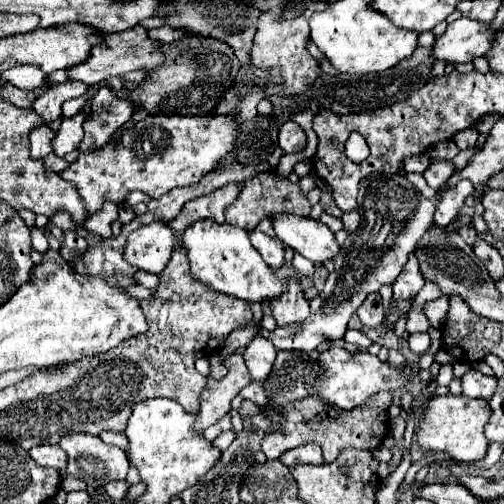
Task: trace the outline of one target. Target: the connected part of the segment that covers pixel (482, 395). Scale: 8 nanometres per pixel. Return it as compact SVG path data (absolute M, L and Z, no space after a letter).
M469 369L463 377L461 377L461 387L463 387L463 395L465 397L475 397L475 399L491 399L495 387L497 387L497 379L495 377L487 377L481 371Z

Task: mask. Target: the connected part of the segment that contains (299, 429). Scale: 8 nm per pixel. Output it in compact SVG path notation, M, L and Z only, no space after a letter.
M381 391L381 395L375 395L373 399L369 399L365 407L357 407L353 411L331 407L319 397L309 397L297 403L297 407L289 407L289 411L285 411L285 415L289 415L289 421L281 431L273 435L265 435L261 451L267 455L267 459L279 459L279 455L283 455L285 451L311 441L323 449L325 463L333 463L333 459L337 459L345 447L375 451L383 443L383 439L389 435L387 409L391 407L391 403L393 403L393 397L387 391Z

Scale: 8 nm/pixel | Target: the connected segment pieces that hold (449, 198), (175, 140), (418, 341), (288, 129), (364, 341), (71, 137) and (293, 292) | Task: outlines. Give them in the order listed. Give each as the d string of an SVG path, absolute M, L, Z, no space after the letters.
M461 179L455 187L445 189L441 193L437 211L435 211L435 223L439 227L447 227L459 213L459 209L465 205L465 199L473 195L473 183L467 179Z
M151 115L131 127L117 145L107 143L101 151L81 153L79 159L61 173L69 179L89 207L89 215L101 209L105 199L121 205L133 189L157 199L169 189L195 185L233 153L239 139L239 123L233 115Z
M411 333L409 335L409 347L415 353L423 353L429 347L429 335L427 333Z
M293 121L283 123L279 129L279 147L285 153L301 153L307 147L305 131Z
M347 329L347 333L345 333L343 339L351 347L359 347L359 349L367 349L371 345L371 339L367 335L363 335L361 331L355 331L355 329Z
M77 113L71 119L63 119L57 137L53 141L53 151L57 157L65 157L67 153L73 153L79 149L79 143L83 139L83 121L85 115Z
M293 275L287 281L287 291L271 301L271 309L277 325L291 325L303 321L309 315L309 301L305 299L301 287L303 287L301 279Z

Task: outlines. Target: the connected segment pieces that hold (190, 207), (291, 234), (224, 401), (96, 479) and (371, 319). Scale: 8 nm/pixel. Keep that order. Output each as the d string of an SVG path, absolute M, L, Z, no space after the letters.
M227 183L225 187L203 195L199 199L193 199L185 203L181 213L169 223L177 233L185 231L185 227L193 225L197 219L213 219L217 223L225 223L225 209L229 203L235 203L237 197L243 191L243 183Z
M285 213L275 215L273 229L277 233L277 239L313 263L323 265L325 261L333 261L341 251L329 227L311 217L295 217Z
M239 353L225 357L227 375L219 381L209 379L203 395L201 395L201 411L197 415L197 431L207 429L209 425L217 423L223 415L231 411L231 401L239 391L251 385L251 375L247 365Z
M69 433L59 441L59 447L67 451L67 471L89 487L99 489L109 481L125 479L125 451L103 443L95 435Z
M379 293L367 295L363 305L357 309L357 315L363 321L363 325L379 327L385 319L385 309L383 309L383 303L381 303L381 295Z

